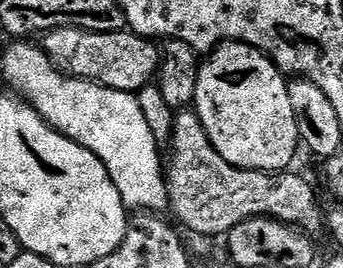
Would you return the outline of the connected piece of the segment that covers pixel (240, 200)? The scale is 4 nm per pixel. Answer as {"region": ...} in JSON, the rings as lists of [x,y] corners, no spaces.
{"region":[[[176,112],[169,148],[171,161],[169,157],[165,165],[167,203],[170,212],[175,212],[174,220],[184,230],[187,228],[203,237],[222,238],[254,217],[268,217],[298,227],[307,235],[324,232],[324,206],[315,202],[315,189],[301,174],[296,171],[262,173],[230,165],[213,147],[198,113]]]}

